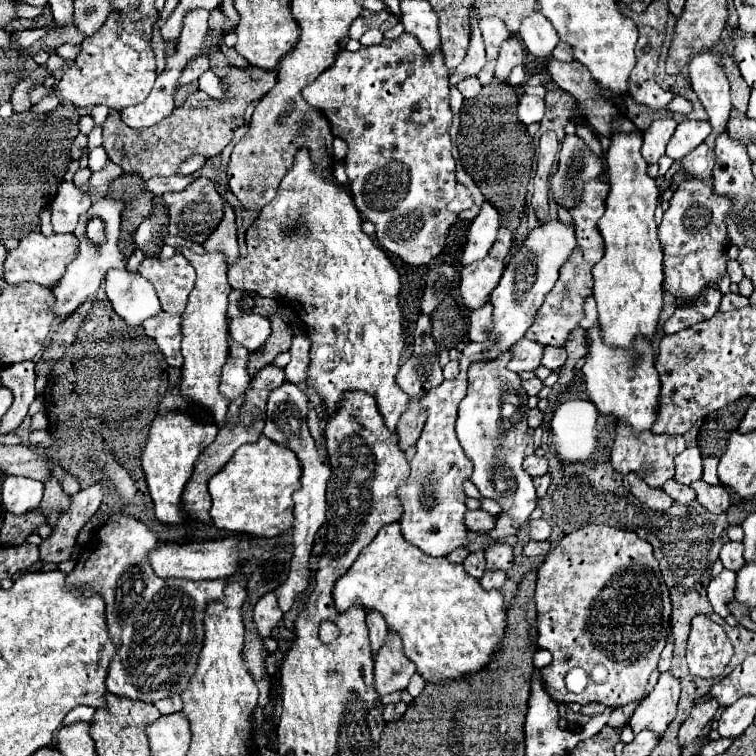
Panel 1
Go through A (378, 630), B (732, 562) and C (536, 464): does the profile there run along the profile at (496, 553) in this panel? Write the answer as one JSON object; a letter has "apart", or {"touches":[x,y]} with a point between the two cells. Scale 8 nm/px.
{"A":"apart","B":"apart","C":"apart"}

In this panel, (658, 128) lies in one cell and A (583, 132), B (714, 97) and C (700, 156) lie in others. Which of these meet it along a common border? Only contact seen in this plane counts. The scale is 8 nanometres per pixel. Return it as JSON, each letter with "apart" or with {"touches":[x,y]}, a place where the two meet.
{"A":"apart","B":"apart","C":"apart"}

